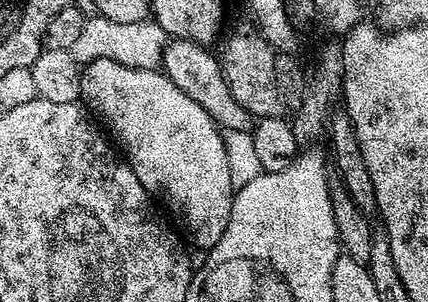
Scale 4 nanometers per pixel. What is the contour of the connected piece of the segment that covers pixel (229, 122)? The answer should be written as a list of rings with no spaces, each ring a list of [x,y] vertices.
[[[170,39],[162,50],[161,70],[170,78],[172,85],[184,93],[184,97],[192,97],[208,117],[217,123],[223,132],[250,131],[252,117],[248,109],[244,109],[236,97],[232,97],[232,89],[228,89],[226,74],[217,54],[214,55],[203,44],[193,43],[191,39]]]

